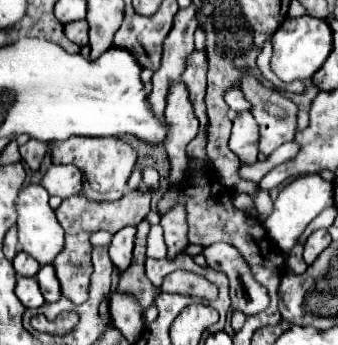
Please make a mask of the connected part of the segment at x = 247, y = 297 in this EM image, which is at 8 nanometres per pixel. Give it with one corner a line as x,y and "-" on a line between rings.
215,243
207,247
203,255
209,267
227,275
233,311
255,315
269,307
271,299
269,299
267,289
253,277
249,263
243,259
243,255
233,245

